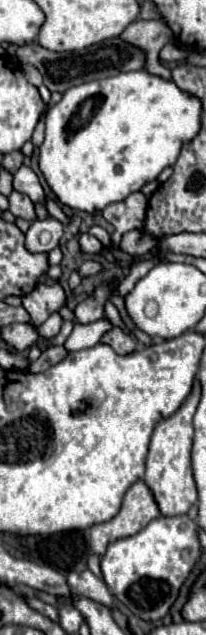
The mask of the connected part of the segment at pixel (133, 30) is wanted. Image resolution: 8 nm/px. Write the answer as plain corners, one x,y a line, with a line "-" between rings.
156,18
156,20
136,20
132,22
122,34
120,34
122,40
138,46
138,48
144,48
146,54
148,54
148,62
146,62
146,70
150,74
156,74
156,76
166,76
170,70
164,68
158,60
158,52
162,50
164,44
168,44
174,34
172,30
168,28
168,24
164,24
162,18

